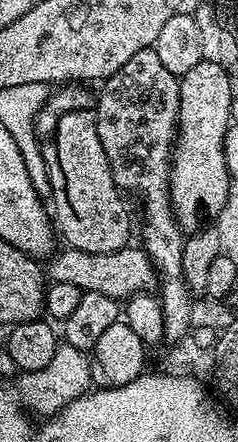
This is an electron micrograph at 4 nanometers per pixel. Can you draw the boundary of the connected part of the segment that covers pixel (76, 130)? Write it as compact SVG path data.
M67 85L56 90L47 98L47 103L35 122L35 132L39 138L39 148L45 157L45 165L51 182L50 202L53 207L53 219L58 230L67 238L67 247L76 247L85 253L113 253L128 246L131 239L131 219L127 216L127 207L119 196L120 184L111 175L111 166L101 149L101 137L97 137L94 106L96 96L87 91L74 91L74 86Z

